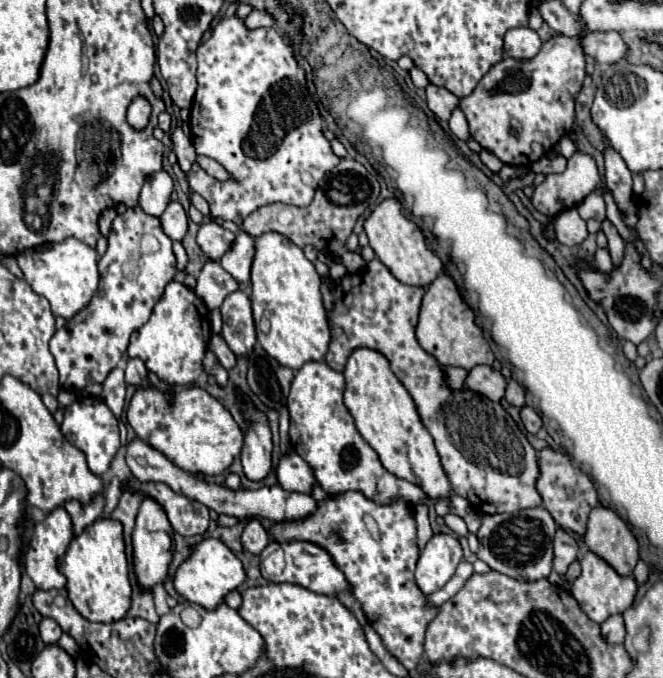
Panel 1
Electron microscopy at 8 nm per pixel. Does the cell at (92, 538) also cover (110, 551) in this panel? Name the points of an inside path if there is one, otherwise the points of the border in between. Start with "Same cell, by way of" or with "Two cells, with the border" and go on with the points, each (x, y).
Same cell, by way of (97, 551)

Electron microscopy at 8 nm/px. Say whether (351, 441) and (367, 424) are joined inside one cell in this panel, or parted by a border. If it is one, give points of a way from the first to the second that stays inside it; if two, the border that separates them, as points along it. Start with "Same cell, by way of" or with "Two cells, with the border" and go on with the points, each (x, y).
Two cells, with the border (344, 375), (344, 404), (352, 415), (360, 436), (376, 451), (384, 468), (389, 470), (394, 476)

